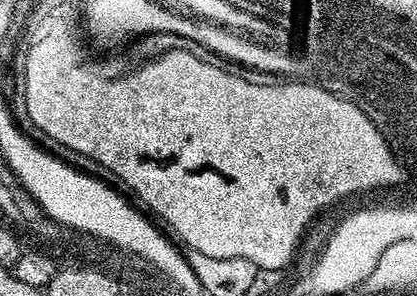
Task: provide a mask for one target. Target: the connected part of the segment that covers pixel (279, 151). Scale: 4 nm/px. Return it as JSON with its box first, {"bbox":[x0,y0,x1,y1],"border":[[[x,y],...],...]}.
{"bbox":[25,16,397,270],"border":[[[67,16],[51,19],[46,22],[46,35],[28,46],[25,55],[25,109],[29,112],[28,120],[33,121],[35,127],[45,132],[47,137],[77,151],[79,155],[87,155],[87,159],[95,159],[95,163],[119,175],[119,179],[123,179],[123,183],[127,183],[127,187],[131,187],[131,191],[135,191],[135,195],[139,195],[139,199],[147,203],[154,218],[166,221],[170,230],[182,237],[185,245],[195,247],[195,251],[203,255],[215,259],[249,259],[258,269],[284,270],[292,259],[293,252],[302,244],[313,216],[320,209],[335,204],[339,199],[345,199],[351,189],[384,184],[397,178],[397,167],[390,160],[389,153],[386,153],[385,145],[381,144],[381,138],[374,133],[373,126],[353,109],[353,103],[335,93],[329,93],[317,85],[302,83],[260,85],[257,81],[248,81],[245,77],[228,73],[228,68],[210,67],[195,59],[195,55],[187,55],[187,51],[160,54],[156,59],[146,60],[138,69],[133,69],[122,77],[104,77],[97,70],[96,63],[89,61],[80,39],[76,37],[77,29],[79,33],[78,21],[78,18]]]}

